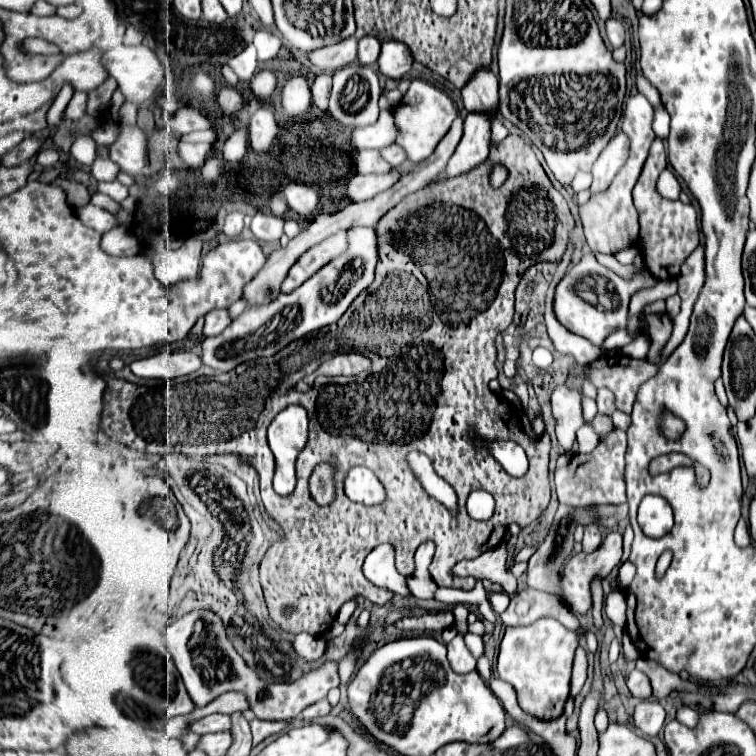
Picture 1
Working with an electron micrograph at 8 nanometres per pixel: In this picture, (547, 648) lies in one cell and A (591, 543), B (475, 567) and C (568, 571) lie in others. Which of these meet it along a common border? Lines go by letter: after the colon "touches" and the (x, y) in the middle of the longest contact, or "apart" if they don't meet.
A: apart
B: apart
C: apart

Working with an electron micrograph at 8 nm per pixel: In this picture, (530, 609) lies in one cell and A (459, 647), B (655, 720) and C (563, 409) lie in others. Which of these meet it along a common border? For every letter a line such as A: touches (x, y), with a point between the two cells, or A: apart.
A: apart
B: apart
C: apart

